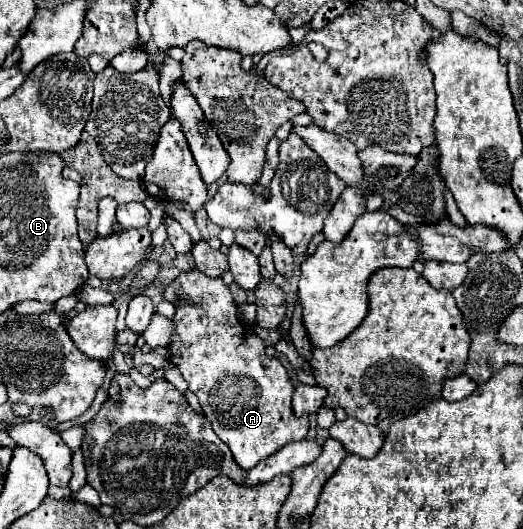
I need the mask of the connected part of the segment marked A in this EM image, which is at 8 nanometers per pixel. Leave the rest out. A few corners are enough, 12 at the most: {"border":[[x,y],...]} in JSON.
{"border":[[182,272],[170,362],[250,470],[306,438],[222,278]]}

